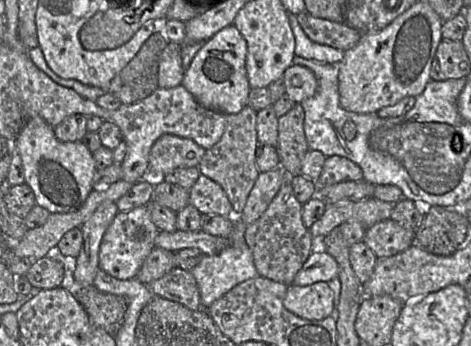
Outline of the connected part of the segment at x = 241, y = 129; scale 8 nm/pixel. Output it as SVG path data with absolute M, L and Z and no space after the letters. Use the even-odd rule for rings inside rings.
M249 104L237 114L227 115L227 125L222 138L213 147L207 149L198 168L201 174L217 182L225 191L232 204L233 216L239 216L248 196L260 174L256 165L257 111Z

